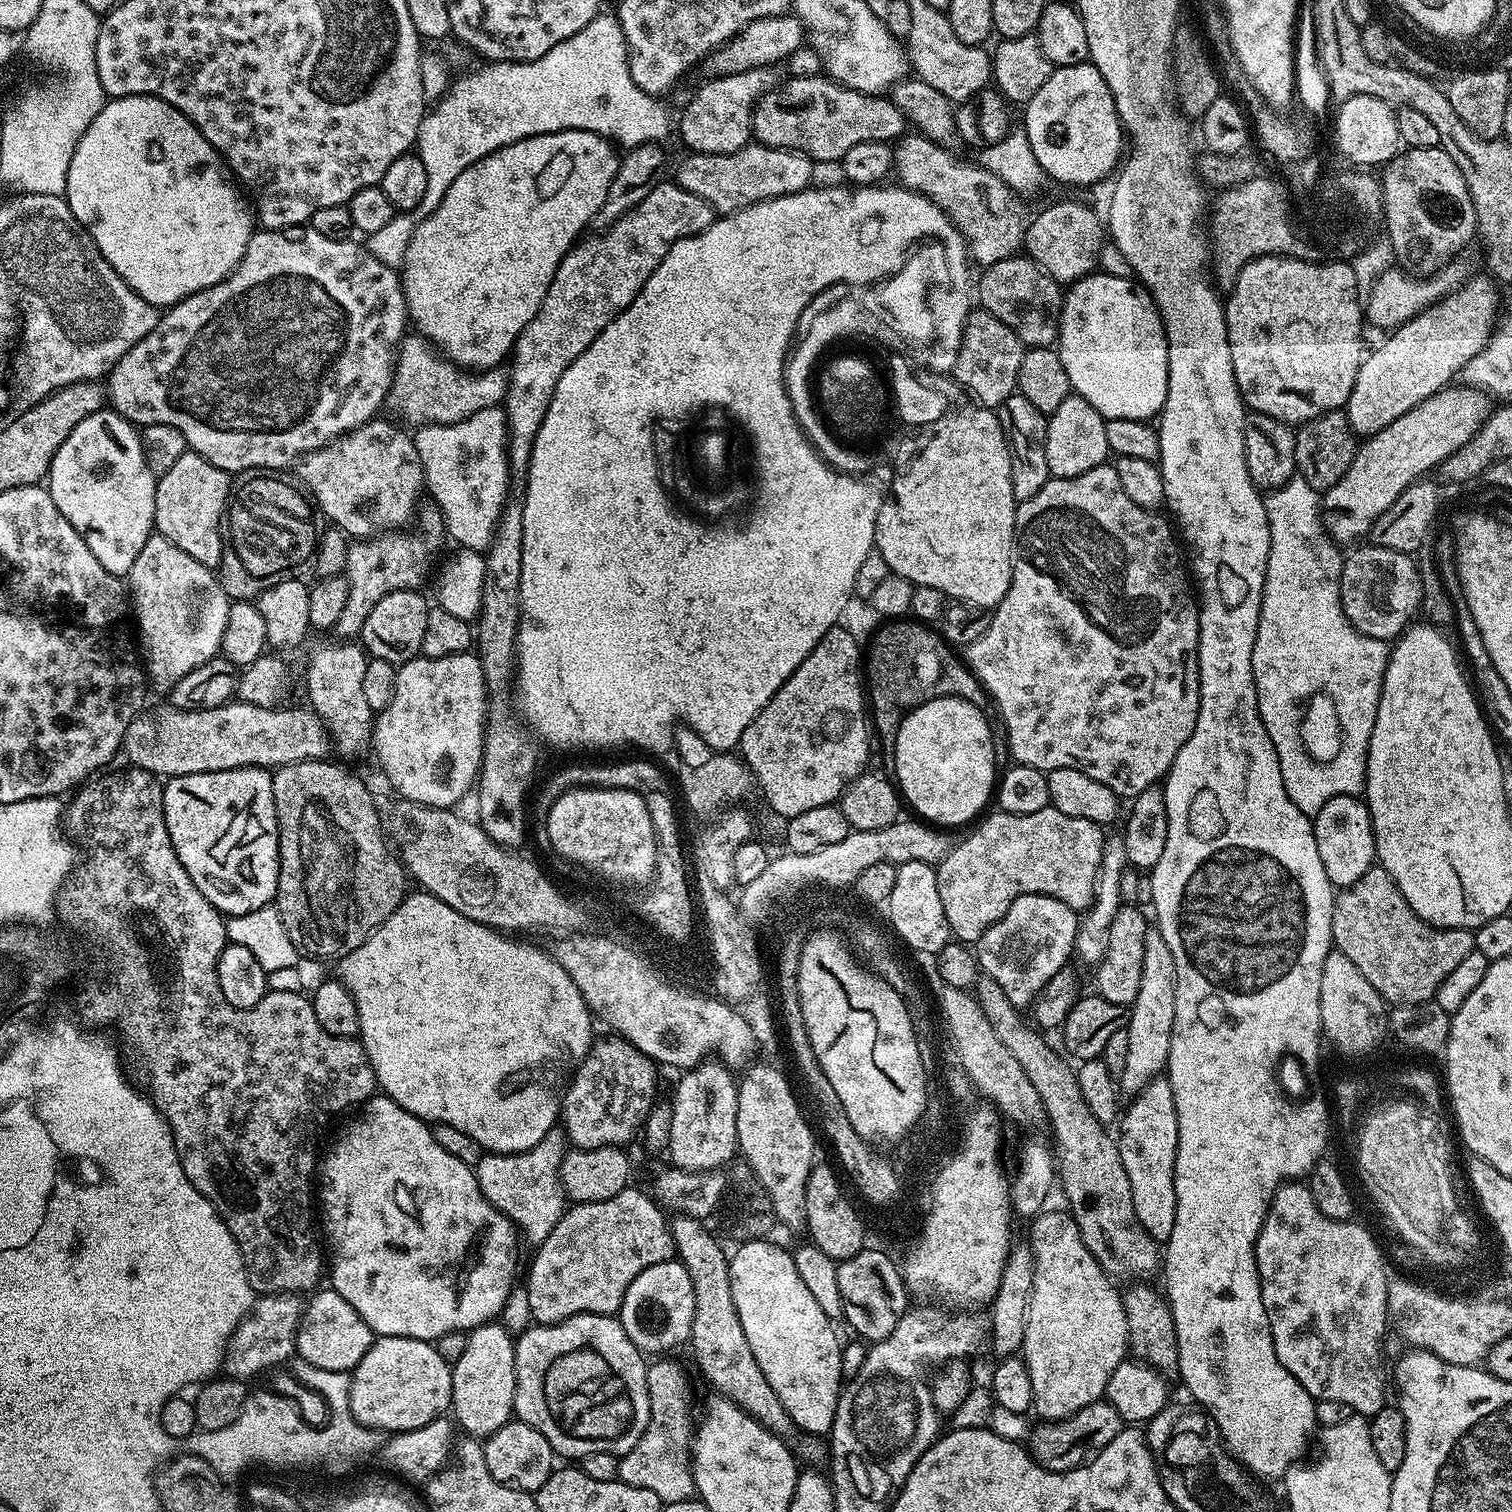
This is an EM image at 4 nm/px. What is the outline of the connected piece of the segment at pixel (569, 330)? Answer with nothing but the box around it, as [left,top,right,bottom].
[506,182,717,473]

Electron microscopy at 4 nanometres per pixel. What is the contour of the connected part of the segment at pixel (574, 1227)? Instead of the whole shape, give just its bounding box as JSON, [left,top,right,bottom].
[526,1186,676,1325]

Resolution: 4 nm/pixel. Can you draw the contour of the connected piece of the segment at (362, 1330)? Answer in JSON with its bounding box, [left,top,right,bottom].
[295,1287,374,1373]

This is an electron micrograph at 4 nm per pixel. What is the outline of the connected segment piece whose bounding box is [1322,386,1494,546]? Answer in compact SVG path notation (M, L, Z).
M1449 386L1418 402L1418 406L1394 418L1390 426L1367 437L1357 447L1354 462L1350 462L1346 474L1322 496L1324 531L1337 545L1352 546L1363 541L1360 539L1371 533L1374 522L1394 506L1402 490L1427 477L1431 468L1439 469L1450 454L1474 438L1482 422L1492 413L1493 401L1476 389L1455 388Z

